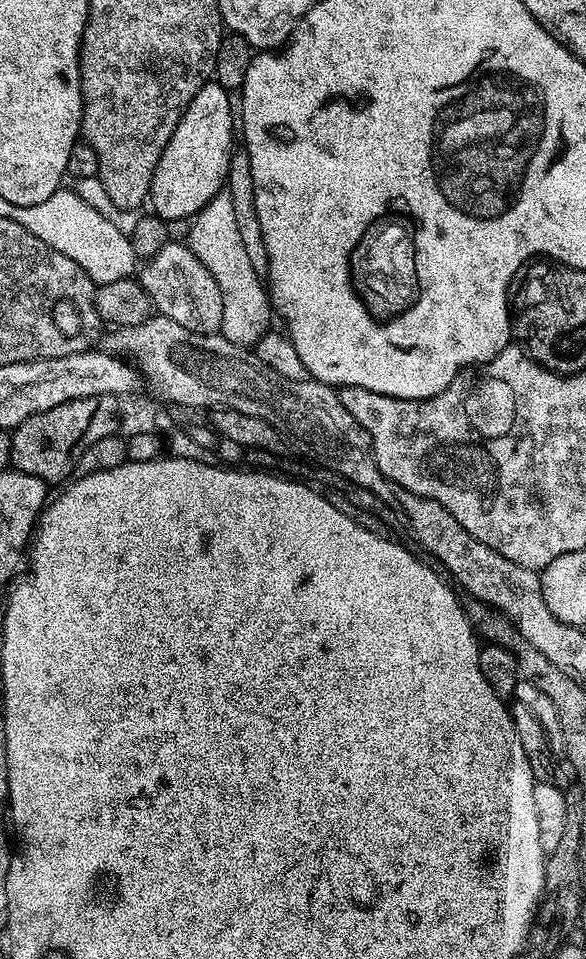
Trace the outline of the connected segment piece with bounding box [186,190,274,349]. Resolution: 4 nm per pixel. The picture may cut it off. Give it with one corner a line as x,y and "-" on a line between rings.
220,191
187,228
189,250
196,255
198,262
202,262
202,266
206,266
206,270
210,270
218,290
222,292
222,326
219,335
246,349
259,345
273,327
274,309
262,283
261,273
251,266
249,255
242,246
241,231
238,230
233,203
227,191

